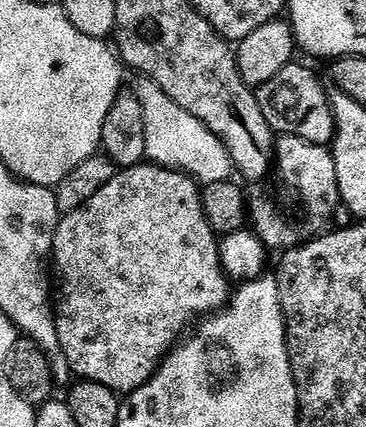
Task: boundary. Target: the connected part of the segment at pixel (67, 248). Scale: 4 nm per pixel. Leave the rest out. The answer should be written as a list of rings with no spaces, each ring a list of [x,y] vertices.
[[[143,161],[136,167],[117,170],[113,179],[98,189],[98,193],[95,193],[94,197],[86,201],[80,208],[75,209],[74,212],[61,218],[54,237],[51,258],[51,262],[54,264],[54,283],[58,288],[58,294],[54,299],[54,314],[60,348],[62,353],[66,353],[68,368],[72,370],[73,376],[79,377],[81,380],[97,382],[98,385],[104,385],[116,392],[118,396],[127,397],[137,391],[141,385],[147,383],[158,366],[158,355],[156,359],[156,295],[164,295],[160,299],[160,315],[164,319],[170,318],[172,311],[176,315],[192,315],[195,311],[212,313],[227,304],[230,298],[230,283],[224,278],[224,271],[220,268],[218,236],[204,217],[204,210],[200,207],[200,193],[201,188],[185,176],[170,171],[166,167],[157,167],[151,161]]]

